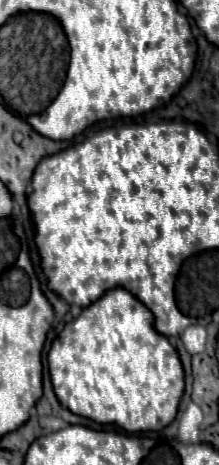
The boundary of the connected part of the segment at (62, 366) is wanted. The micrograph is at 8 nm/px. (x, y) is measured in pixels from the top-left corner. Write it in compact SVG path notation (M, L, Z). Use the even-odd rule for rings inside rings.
M122 288L108 290L98 302L84 308L74 322L64 326L48 352L48 370L62 406L98 424L116 424L126 432L166 428L174 420L184 392L184 370L176 348L154 330L150 310Z

